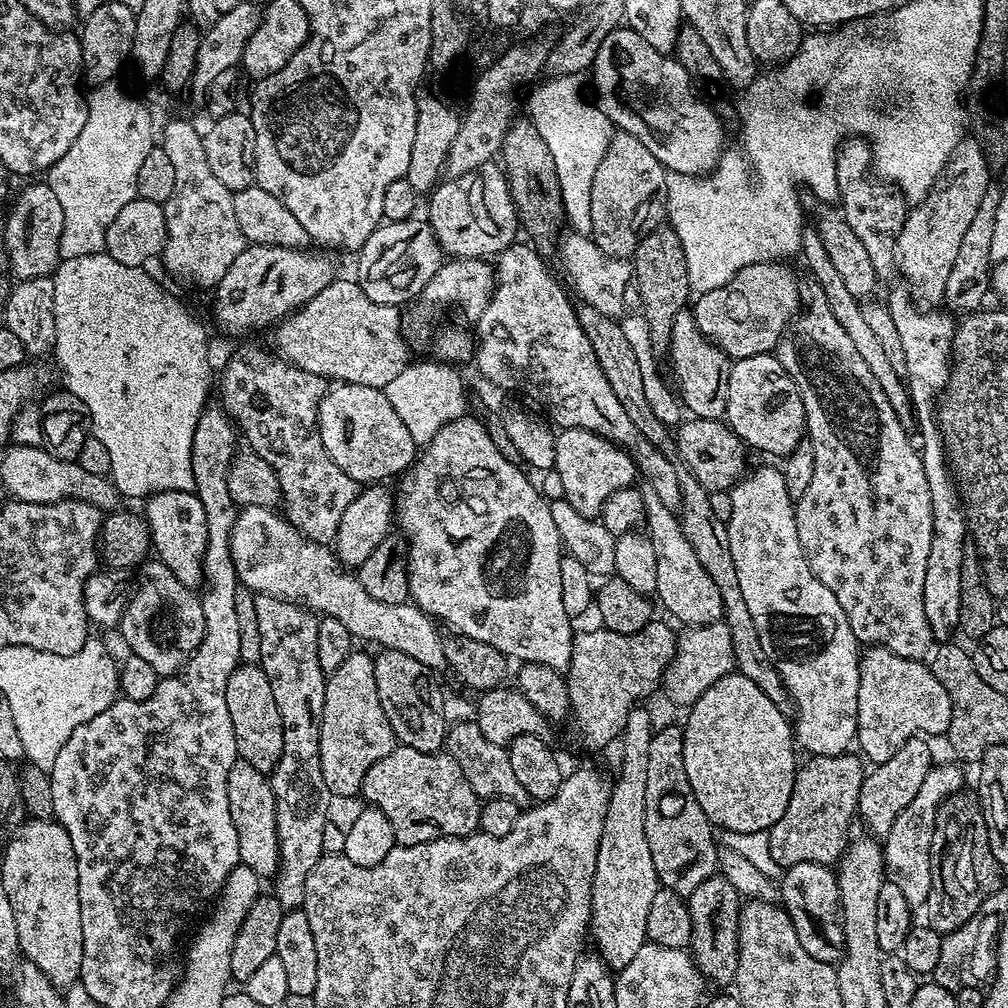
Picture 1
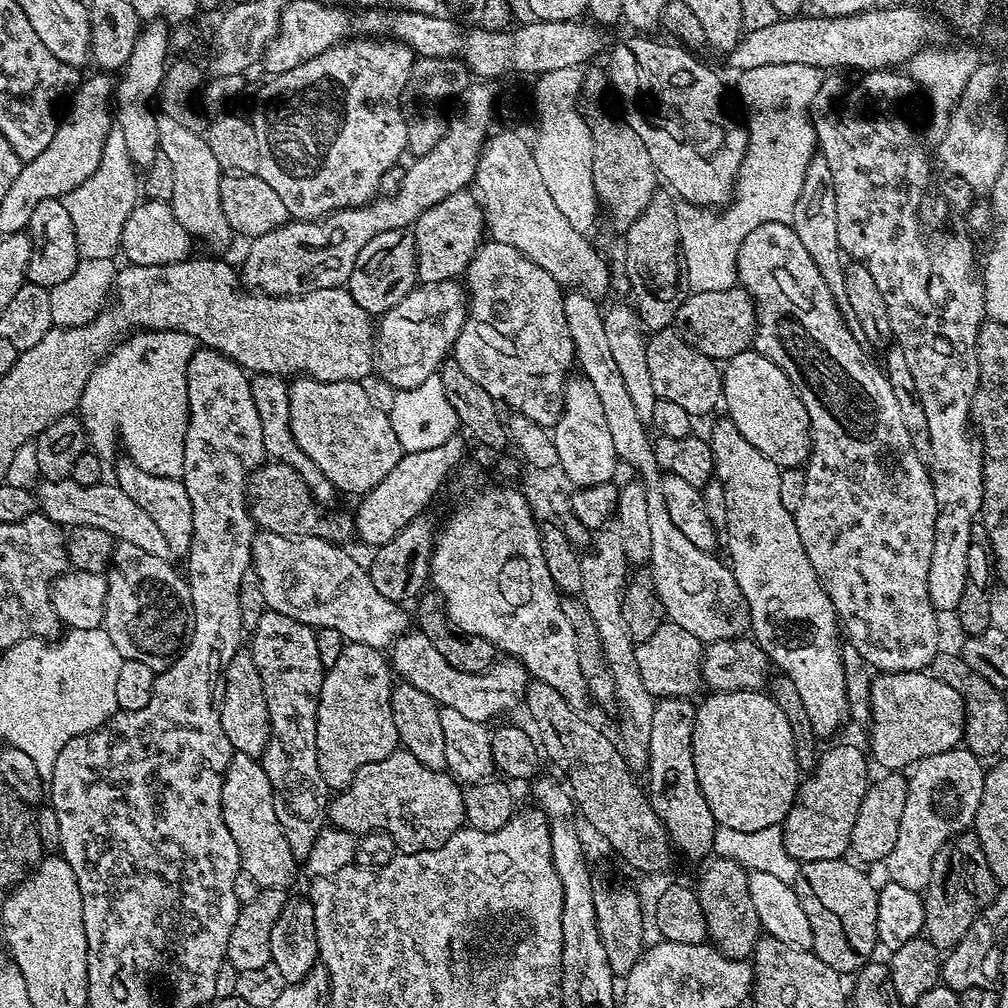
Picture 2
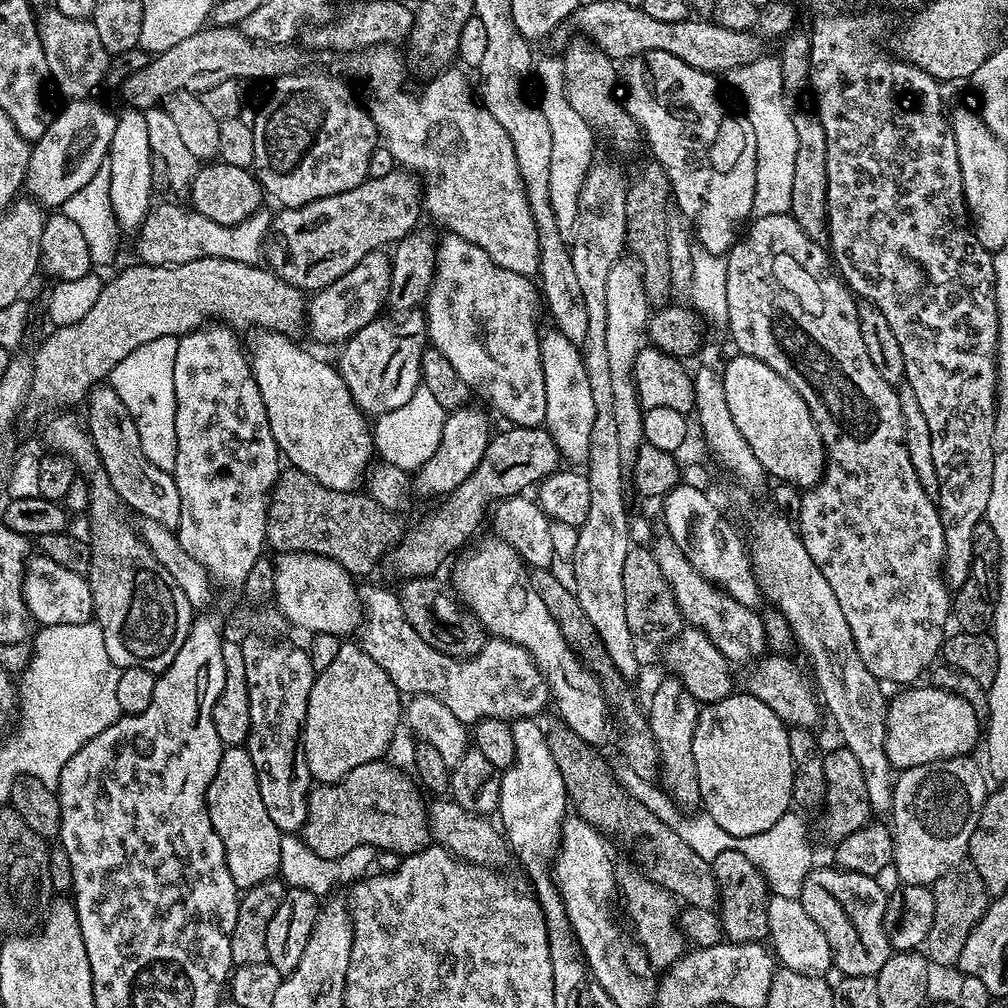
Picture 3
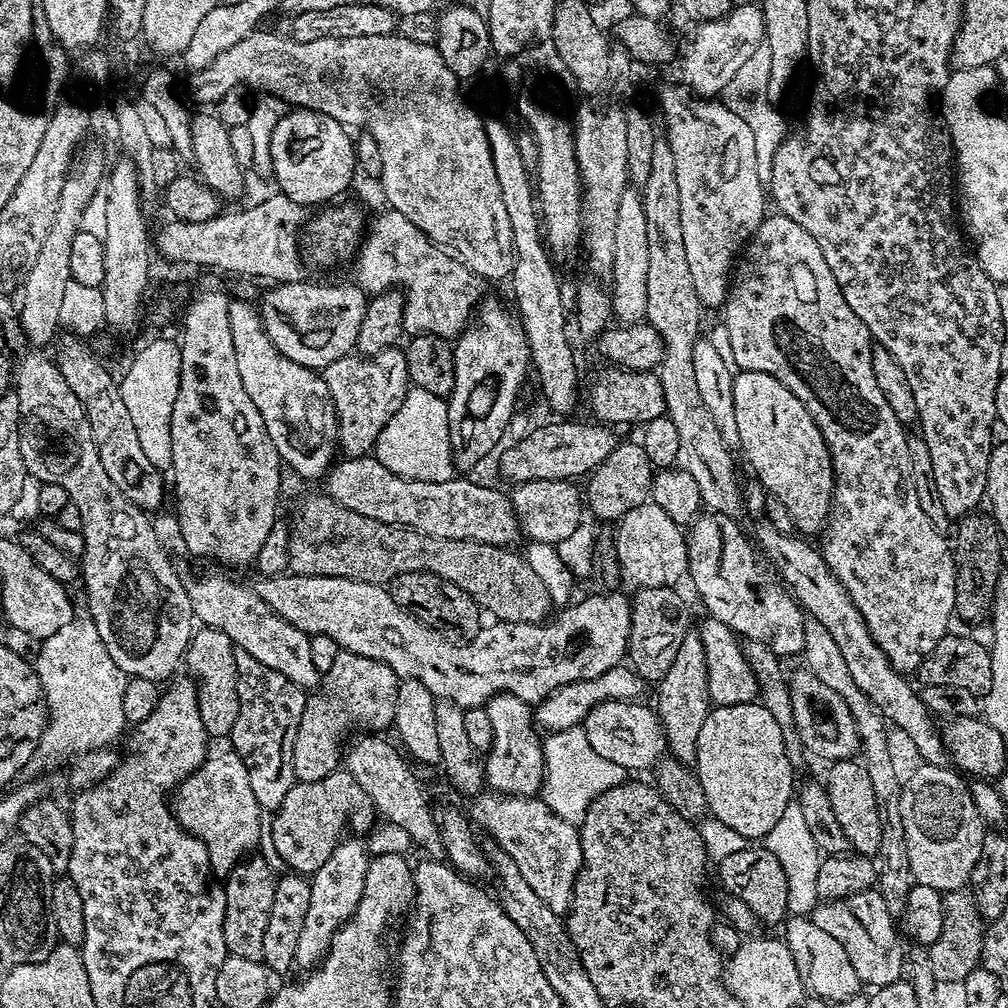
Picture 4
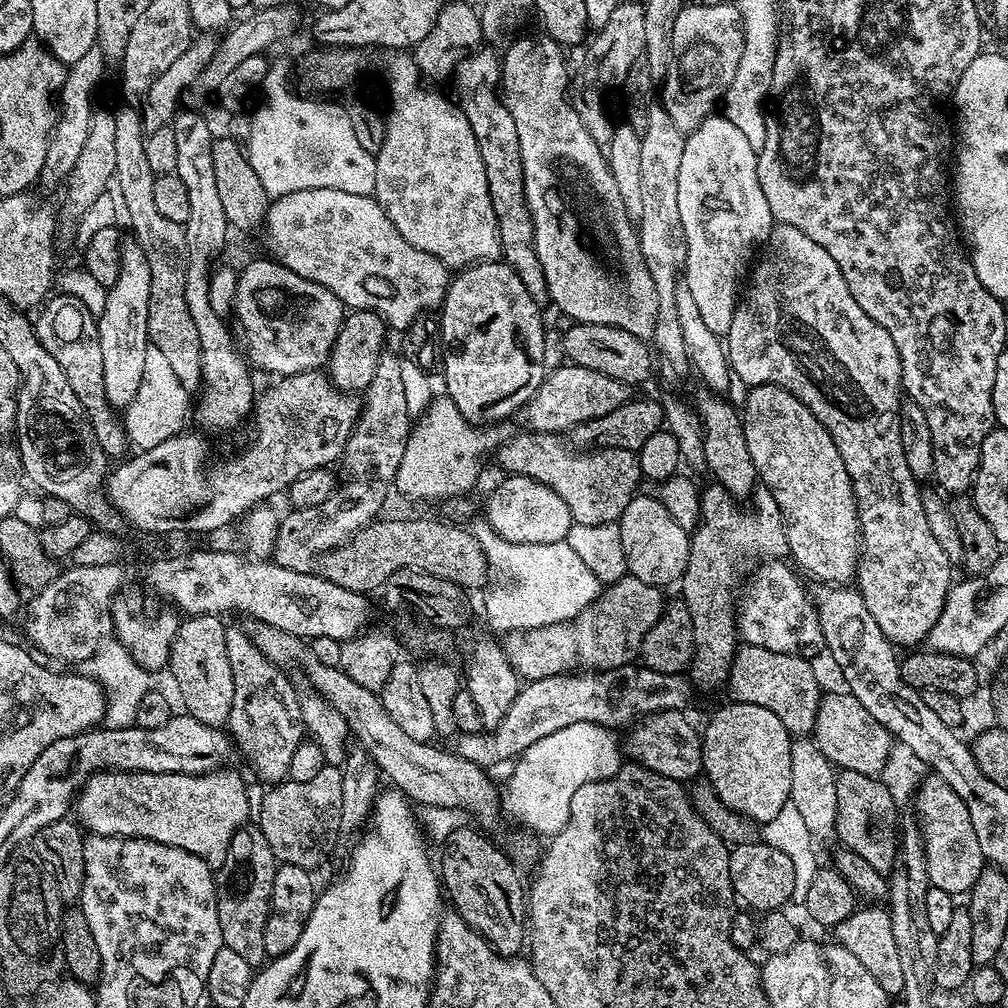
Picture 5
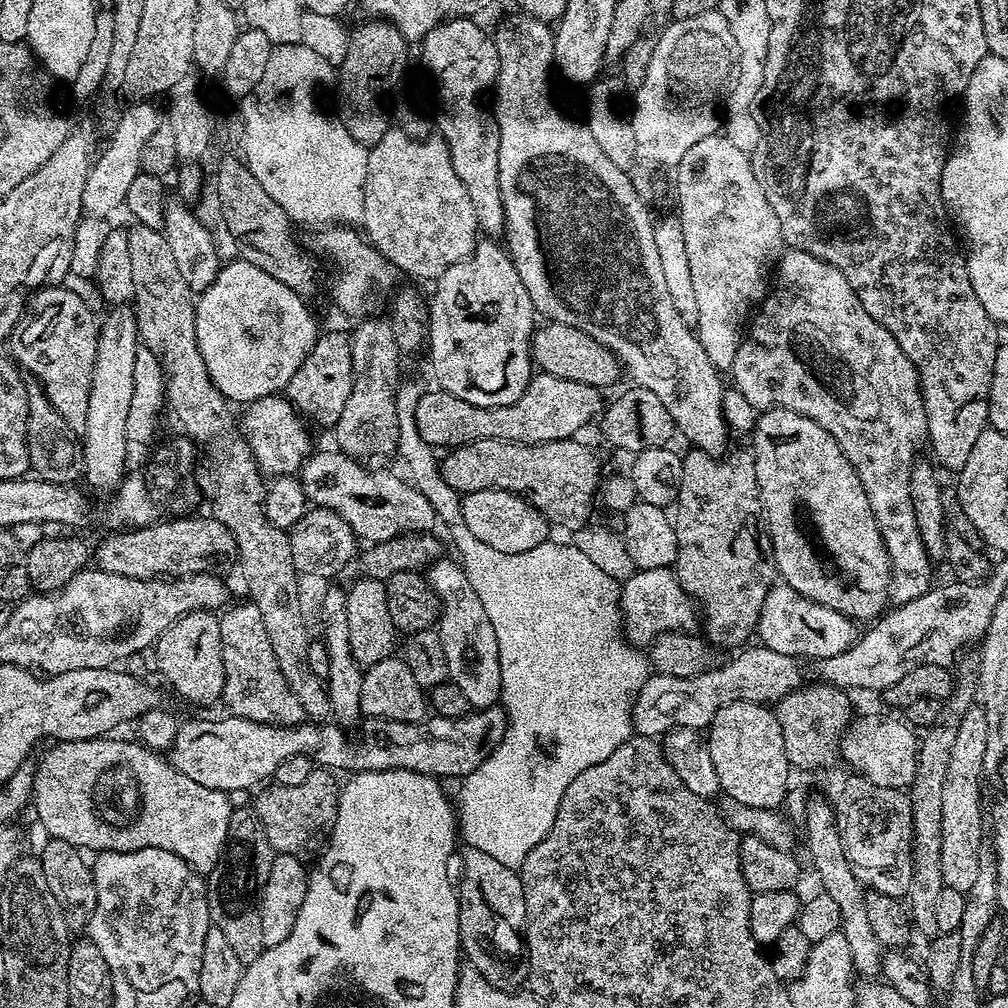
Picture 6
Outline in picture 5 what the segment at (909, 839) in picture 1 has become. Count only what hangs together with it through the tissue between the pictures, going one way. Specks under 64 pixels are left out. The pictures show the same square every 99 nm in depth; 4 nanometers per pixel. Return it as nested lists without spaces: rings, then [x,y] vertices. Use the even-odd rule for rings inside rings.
[[[935,774],[927,775],[914,796],[916,816],[920,823],[925,846],[928,876],[931,887],[946,890],[953,896],[969,893],[974,882],[986,867],[970,812],[951,790],[944,779]]]

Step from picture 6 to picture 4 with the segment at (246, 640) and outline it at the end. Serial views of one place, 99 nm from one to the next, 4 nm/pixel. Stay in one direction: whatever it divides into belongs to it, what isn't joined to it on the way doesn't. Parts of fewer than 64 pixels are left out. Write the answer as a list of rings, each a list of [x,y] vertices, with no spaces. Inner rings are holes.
[[[236,649],[236,685],[238,686],[238,698],[240,709],[238,710],[238,722],[234,722],[234,730],[230,737],[231,747],[244,760],[250,774],[250,786],[254,789],[254,798],[258,798],[261,809],[275,810],[282,806],[282,800],[297,783],[294,774],[294,738],[298,734],[298,722],[302,722],[302,710],[306,706],[308,696],[305,689],[300,688],[278,670],[272,670],[270,666],[262,666],[246,650]]]

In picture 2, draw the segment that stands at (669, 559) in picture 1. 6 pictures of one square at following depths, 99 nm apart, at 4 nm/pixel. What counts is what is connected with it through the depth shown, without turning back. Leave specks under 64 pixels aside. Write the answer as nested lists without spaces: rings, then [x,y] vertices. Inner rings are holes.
[[[572,290],[564,295],[563,309],[566,313],[566,324],[570,329],[571,340],[575,344],[576,350],[576,362],[579,368],[579,371],[587,378],[592,387],[594,388],[595,394],[598,396],[599,402],[602,404],[602,410],[604,415],[606,415],[607,426],[609,427],[610,436],[613,439],[614,450],[617,454],[617,459],[624,465],[624,463],[628,464],[630,467],[638,470],[640,483],[646,486],[646,507],[649,514],[649,531],[650,531],[650,548],[651,548],[651,558],[648,563],[648,570],[652,573],[652,580],[655,582],[655,589],[658,590],[658,596],[662,599],[662,604],[665,612],[665,617],[673,624],[676,624],[682,627],[682,630],[687,630],[690,634],[693,634],[696,638],[700,640],[703,644],[709,644],[714,641],[726,641],[726,640],[734,640],[741,639],[745,637],[749,630],[751,629],[751,620],[749,618],[749,603],[746,602],[745,596],[741,592],[741,588],[737,584],[737,580],[733,576],[733,572],[731,567],[725,562],[720,562],[713,553],[709,553],[706,551],[702,551],[700,547],[694,545],[694,542],[690,540],[686,536],[686,534],[682,533],[682,530],[679,530],[678,526],[675,525],[673,521],[671,521],[671,517],[669,512],[667,512],[666,498],[662,495],[661,490],[661,482],[663,480],[664,474],[661,472],[660,467],[657,462],[657,454],[655,451],[655,443],[651,438],[651,435],[648,436],[649,429],[646,427],[645,421],[638,418],[638,412],[634,408],[633,399],[630,398],[630,394],[627,393],[626,384],[622,379],[622,374],[619,373],[619,369],[617,364],[615,364],[614,354],[611,353],[610,342],[607,339],[607,333],[604,322],[604,315],[602,308],[599,308],[597,305],[597,299],[593,296],[588,296],[586,293],[579,290]]]

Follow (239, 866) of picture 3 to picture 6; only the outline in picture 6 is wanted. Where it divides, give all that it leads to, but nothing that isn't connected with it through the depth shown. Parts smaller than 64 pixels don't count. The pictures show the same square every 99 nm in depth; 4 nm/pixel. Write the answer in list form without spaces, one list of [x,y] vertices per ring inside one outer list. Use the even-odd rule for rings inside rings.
[[[100,736],[96,740],[61,740],[59,742],[53,743],[51,746],[52,749],[49,750],[45,756],[41,755],[39,757],[39,764],[37,766],[37,778],[33,783],[33,793],[34,793],[34,808],[36,806],[36,812],[40,815],[40,824],[45,828],[49,833],[47,834],[53,840],[65,840],[70,842],[76,848],[81,850],[87,850],[89,853],[92,851],[92,854],[99,854],[102,852],[129,852],[130,850],[146,850],[147,848],[157,848],[158,850],[170,850],[170,854],[178,854],[178,858],[182,858],[186,861],[190,867],[192,867],[195,872],[201,874],[207,874],[214,870],[214,866],[219,862],[220,855],[224,853],[224,846],[228,843],[228,828],[230,827],[230,818],[232,817],[234,811],[234,804],[231,804],[229,793],[219,792],[218,790],[210,790],[206,786],[202,786],[198,782],[194,782],[194,778],[186,778],[186,774],[182,774],[177,768],[174,767],[167,759],[164,760],[159,751],[153,750],[151,747],[145,746],[143,743],[137,742],[135,739],[132,740],[112,740],[116,738],[109,738],[108,736]]]

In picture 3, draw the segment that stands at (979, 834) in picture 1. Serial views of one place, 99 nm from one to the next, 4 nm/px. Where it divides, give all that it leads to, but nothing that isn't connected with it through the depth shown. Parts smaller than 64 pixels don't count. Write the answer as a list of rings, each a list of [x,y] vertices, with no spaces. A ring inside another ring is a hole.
[[[957,866],[942,874],[931,886],[934,894],[934,926],[928,935],[926,955],[933,965],[952,968],[958,964],[966,938],[989,906],[988,888],[989,885],[980,876],[980,869],[975,866]]]

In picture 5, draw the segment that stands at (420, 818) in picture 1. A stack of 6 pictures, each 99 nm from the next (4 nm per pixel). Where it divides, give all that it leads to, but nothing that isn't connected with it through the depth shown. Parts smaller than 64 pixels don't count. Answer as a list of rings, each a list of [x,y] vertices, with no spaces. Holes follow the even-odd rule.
[[[325,766],[310,778],[310,782],[287,779],[273,783],[269,787],[272,789],[261,798],[258,823],[280,864],[316,870],[319,864],[327,862],[340,832],[342,778],[339,767]]]

